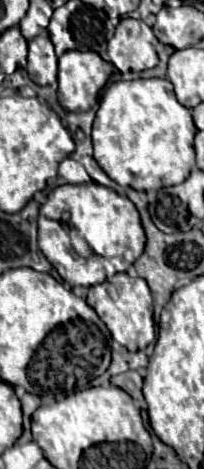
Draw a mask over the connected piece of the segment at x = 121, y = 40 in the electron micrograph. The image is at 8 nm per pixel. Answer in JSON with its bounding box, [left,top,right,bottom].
[109,17,159,79]

